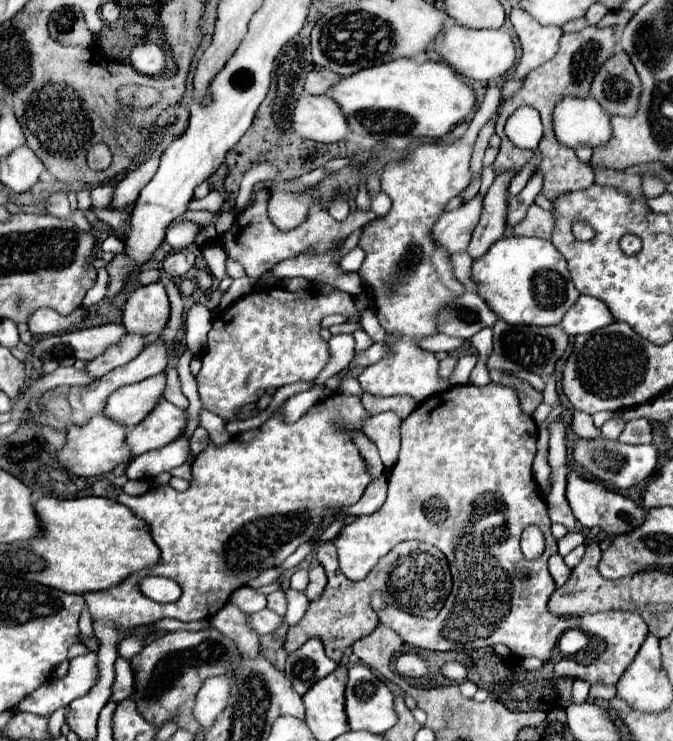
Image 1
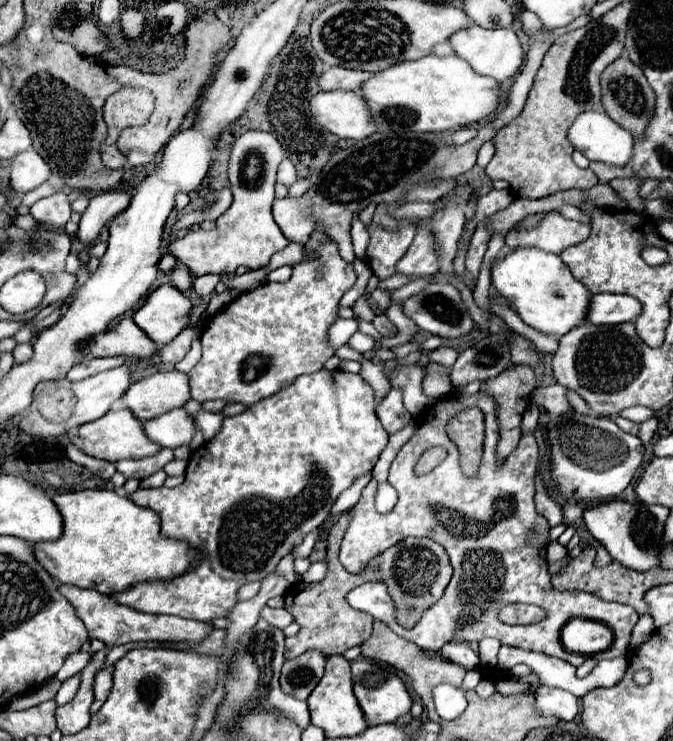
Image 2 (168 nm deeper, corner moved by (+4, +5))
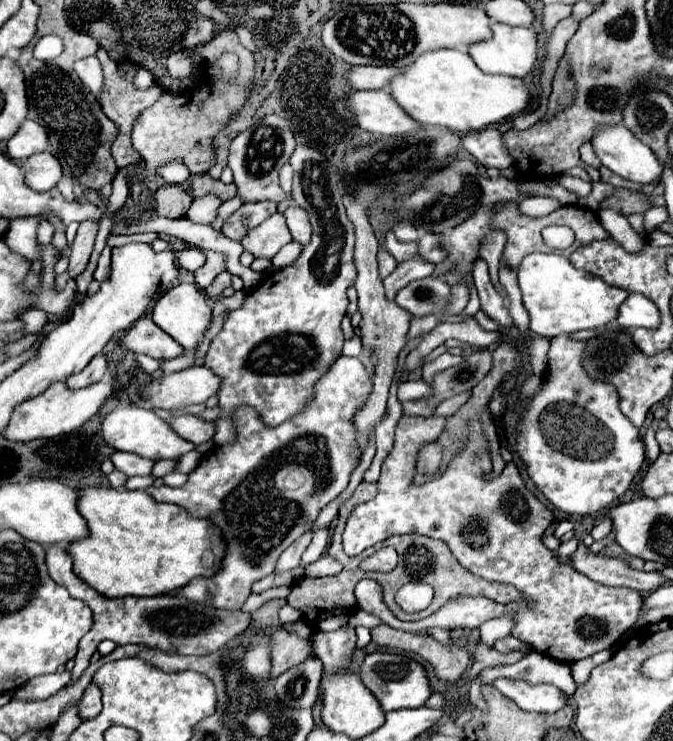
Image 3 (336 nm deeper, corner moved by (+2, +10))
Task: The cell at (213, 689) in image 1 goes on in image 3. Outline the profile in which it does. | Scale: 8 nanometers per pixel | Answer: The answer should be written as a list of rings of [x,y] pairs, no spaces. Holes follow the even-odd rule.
[[[306,531],[300,539],[296,539],[278,559],[278,565],[276,565],[276,573],[282,573],[282,571],[290,571],[290,569],[296,569],[300,565],[300,555],[302,551],[310,545],[310,539],[312,539],[312,533]]]

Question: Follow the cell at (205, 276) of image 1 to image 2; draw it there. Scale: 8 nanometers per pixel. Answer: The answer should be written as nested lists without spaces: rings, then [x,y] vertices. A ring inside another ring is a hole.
[[[208,274],[208,276],[204,276],[204,278],[196,278],[192,286],[194,286],[194,292],[196,292],[198,296],[208,296],[208,294],[214,292],[214,288],[216,288],[218,282],[220,282],[220,276]]]

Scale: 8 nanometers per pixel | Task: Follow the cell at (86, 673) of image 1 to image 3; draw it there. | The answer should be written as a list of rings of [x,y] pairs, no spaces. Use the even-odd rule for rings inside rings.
[[[56,671],[56,673],[50,673],[50,675],[38,675],[38,677],[30,679],[24,687],[20,687],[14,693],[14,699],[18,699],[18,701],[48,699],[50,695],[58,693],[68,683],[70,683],[70,673],[68,671]]]

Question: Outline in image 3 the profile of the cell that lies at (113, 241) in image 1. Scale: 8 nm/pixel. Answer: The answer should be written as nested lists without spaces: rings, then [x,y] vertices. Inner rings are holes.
[[[104,247],[102,255],[98,259],[98,267],[94,271],[94,279],[96,281],[104,281],[106,275],[108,275],[108,271],[110,271],[110,247]]]

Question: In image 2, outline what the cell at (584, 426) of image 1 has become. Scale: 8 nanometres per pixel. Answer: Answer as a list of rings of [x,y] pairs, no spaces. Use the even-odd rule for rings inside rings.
[[[552,384],[552,386],[538,386],[532,392],[532,402],[538,406],[544,406],[550,414],[560,416],[566,412],[572,412],[568,400],[566,400],[566,388],[560,384]]]

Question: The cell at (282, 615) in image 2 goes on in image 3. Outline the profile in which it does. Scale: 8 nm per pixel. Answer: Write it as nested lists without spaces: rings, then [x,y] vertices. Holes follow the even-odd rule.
[[[284,605],[284,607],[280,609],[280,621],[282,621],[282,623],[294,623],[294,621],[298,621],[298,619],[302,619],[302,611],[296,611],[296,609],[290,607],[290,605]]]

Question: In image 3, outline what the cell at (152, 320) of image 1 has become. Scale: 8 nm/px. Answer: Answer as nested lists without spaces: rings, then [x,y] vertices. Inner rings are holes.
[[[180,283],[170,287],[154,305],[152,309],[152,321],[166,331],[174,341],[178,341],[184,349],[194,349],[200,341],[202,335],[210,323],[210,303],[208,299],[196,289],[196,285],[188,285],[188,283]]]

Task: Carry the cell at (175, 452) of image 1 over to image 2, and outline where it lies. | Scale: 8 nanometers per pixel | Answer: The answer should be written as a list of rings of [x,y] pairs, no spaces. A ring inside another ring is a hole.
[[[164,448],[160,450],[160,454],[154,454],[152,458],[140,458],[140,460],[118,460],[116,462],[116,470],[120,474],[124,474],[126,478],[136,478],[136,480],[142,480],[142,478],[148,478],[152,476],[154,472],[162,470],[162,466],[166,462],[174,460],[174,454],[170,448]]]

